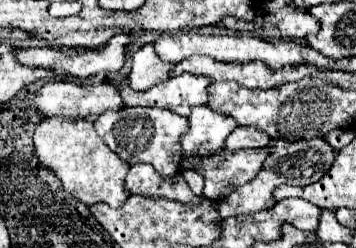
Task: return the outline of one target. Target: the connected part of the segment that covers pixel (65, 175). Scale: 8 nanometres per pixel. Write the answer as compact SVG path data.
M60 118L42 120L34 132L34 148L40 164L56 174L56 178L62 182L64 192L72 194L86 206L104 202L112 208L120 208L120 204L124 204L124 198L130 196L124 188L124 176L130 164L122 162L104 144L104 140L92 128L92 122L68 122Z

